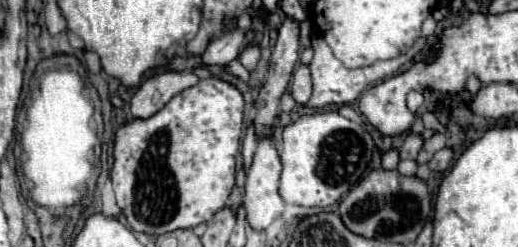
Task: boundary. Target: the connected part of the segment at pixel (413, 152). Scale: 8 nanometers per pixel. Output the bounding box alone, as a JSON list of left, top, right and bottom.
[399,133,423,159]

